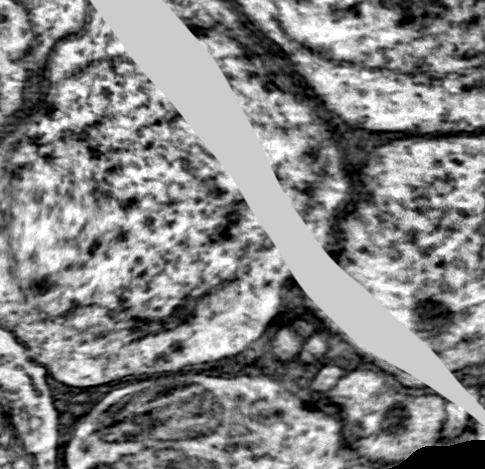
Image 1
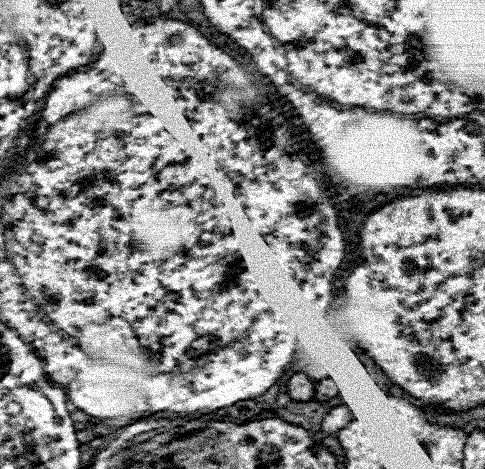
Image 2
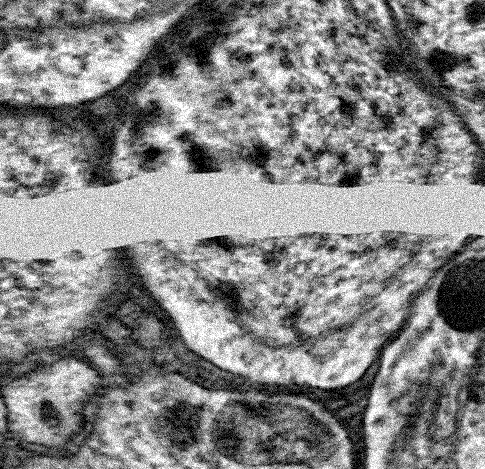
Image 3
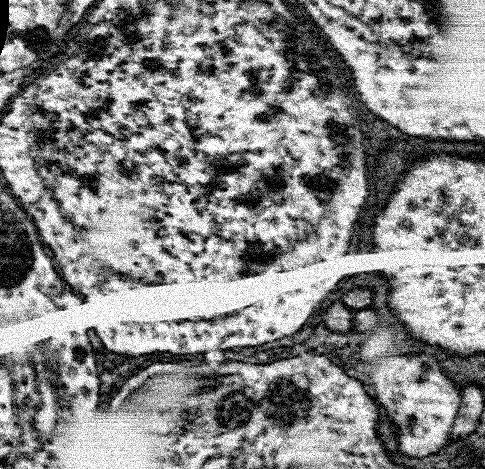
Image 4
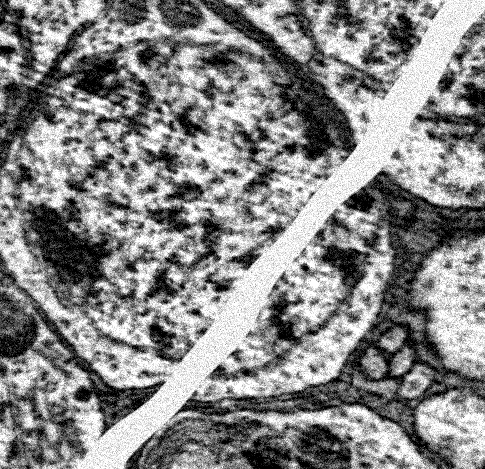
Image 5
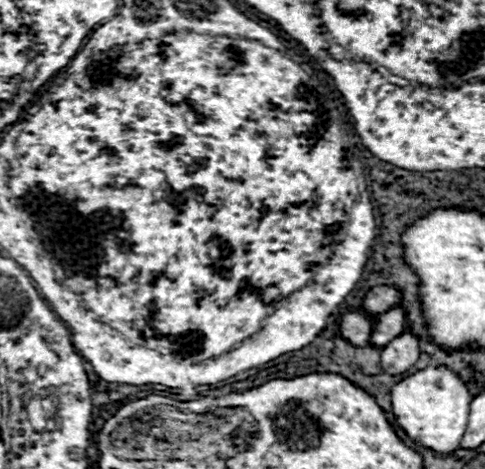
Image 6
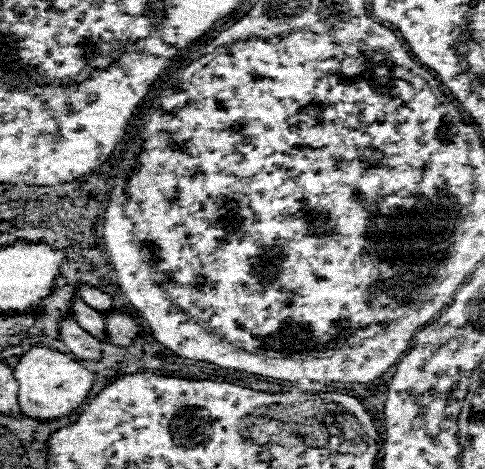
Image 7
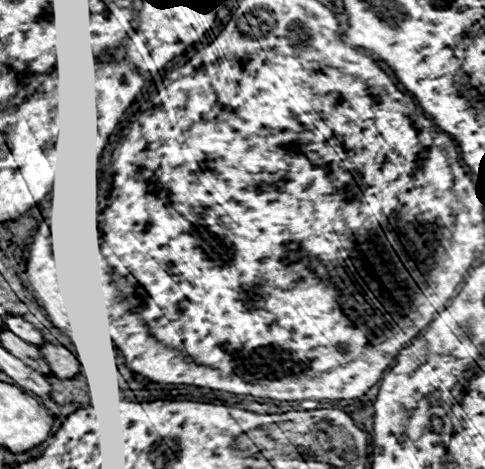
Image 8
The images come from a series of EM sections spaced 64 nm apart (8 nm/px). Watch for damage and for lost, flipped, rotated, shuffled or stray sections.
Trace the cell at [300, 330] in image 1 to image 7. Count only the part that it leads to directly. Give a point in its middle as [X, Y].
[95, 298]

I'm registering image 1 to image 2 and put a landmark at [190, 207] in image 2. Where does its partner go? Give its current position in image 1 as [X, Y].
[171, 166]

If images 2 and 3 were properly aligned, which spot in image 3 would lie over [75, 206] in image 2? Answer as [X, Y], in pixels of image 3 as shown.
[365, 112]

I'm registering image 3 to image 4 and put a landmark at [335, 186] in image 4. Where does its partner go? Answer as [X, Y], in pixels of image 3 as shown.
[137, 160]

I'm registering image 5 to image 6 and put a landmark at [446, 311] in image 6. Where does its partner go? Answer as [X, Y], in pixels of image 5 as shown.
[463, 332]

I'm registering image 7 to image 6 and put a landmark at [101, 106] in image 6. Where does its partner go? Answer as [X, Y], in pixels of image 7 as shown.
[381, 112]

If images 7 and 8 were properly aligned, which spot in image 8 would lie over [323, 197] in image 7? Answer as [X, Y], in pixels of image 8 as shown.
[304, 230]

